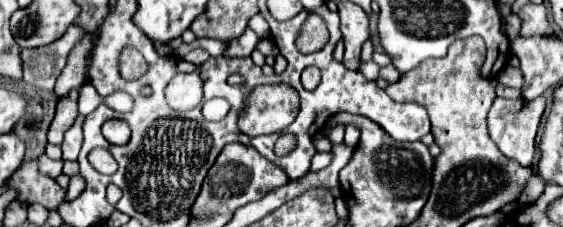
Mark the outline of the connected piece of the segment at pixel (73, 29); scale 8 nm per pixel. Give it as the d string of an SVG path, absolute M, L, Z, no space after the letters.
M71 25L69 31L51 45L23 49L23 81L41 89L53 89L53 81L59 77L59 71L65 67L71 49L85 37L85 31L77 25Z

